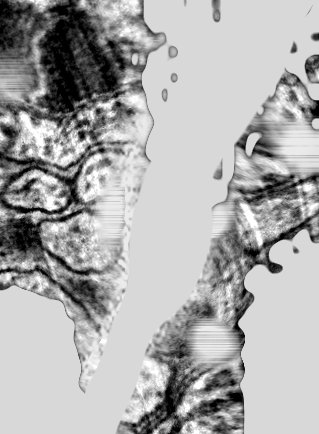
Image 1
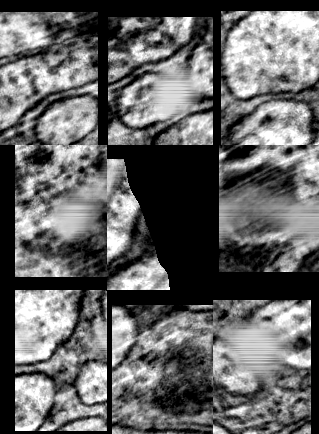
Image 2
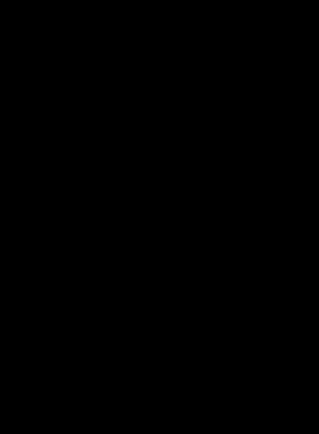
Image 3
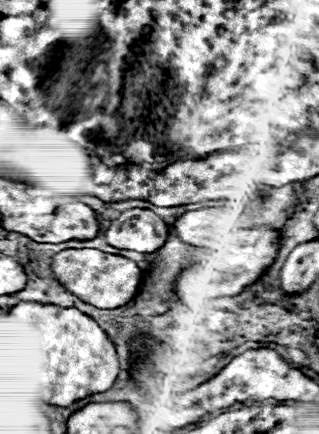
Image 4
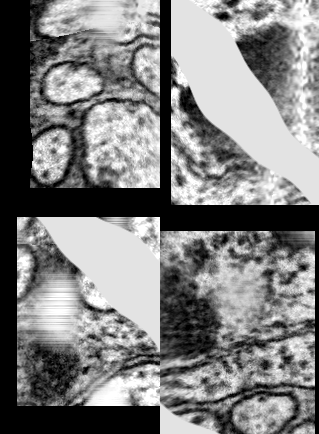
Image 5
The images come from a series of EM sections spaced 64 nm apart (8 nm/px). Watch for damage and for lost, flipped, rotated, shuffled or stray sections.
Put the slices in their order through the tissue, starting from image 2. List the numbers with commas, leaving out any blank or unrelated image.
2, 4, 5, 1

